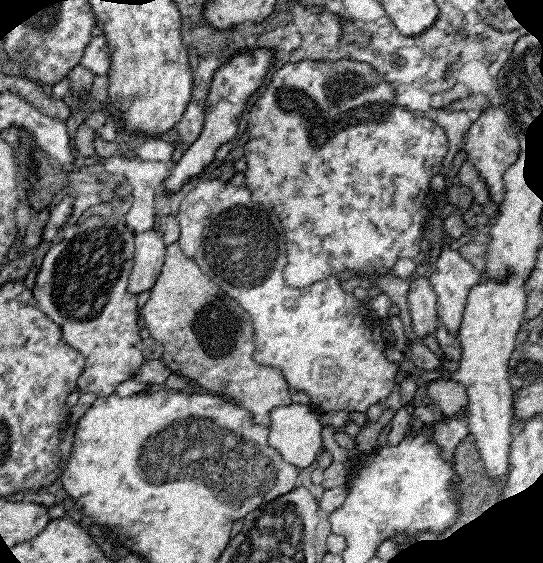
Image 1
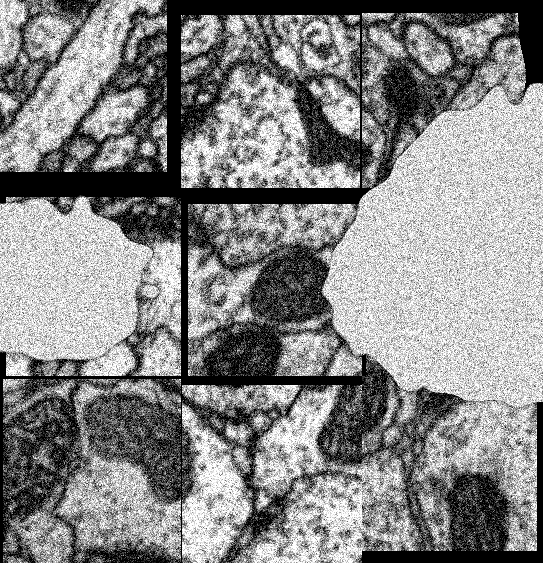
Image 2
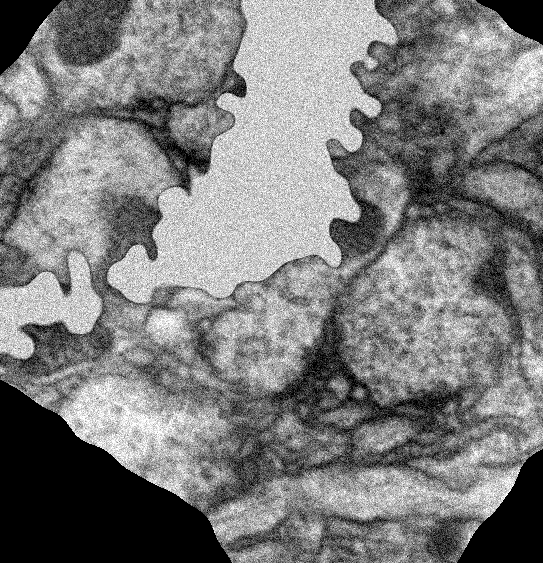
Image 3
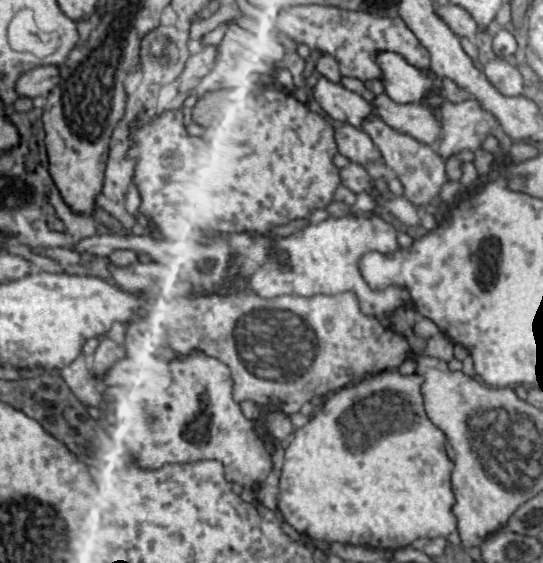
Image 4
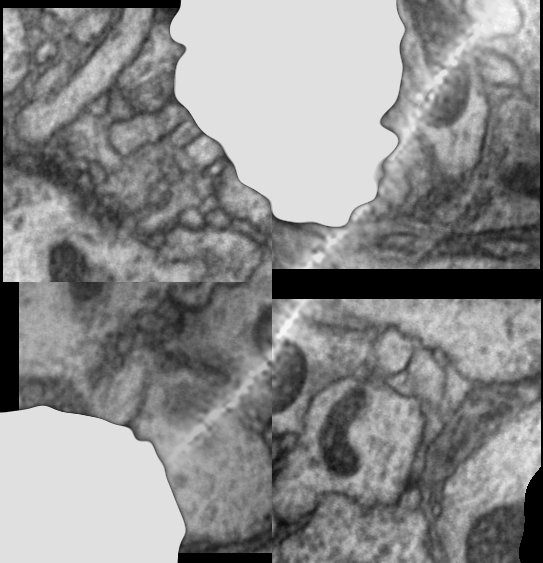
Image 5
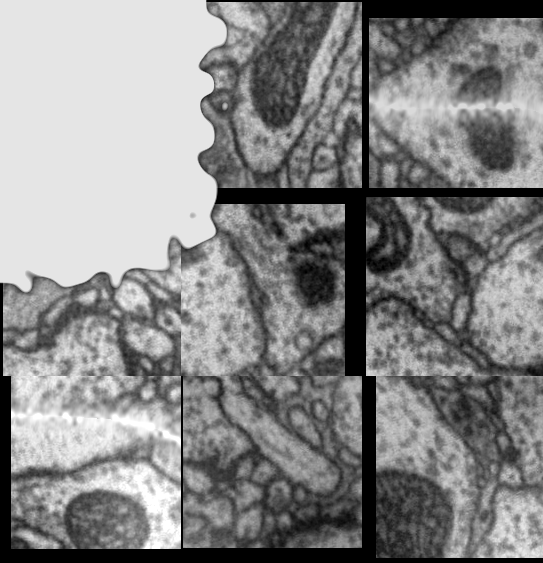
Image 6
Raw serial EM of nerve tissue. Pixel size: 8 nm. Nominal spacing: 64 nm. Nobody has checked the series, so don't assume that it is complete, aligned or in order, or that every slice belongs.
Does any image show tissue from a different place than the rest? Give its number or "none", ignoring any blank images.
none

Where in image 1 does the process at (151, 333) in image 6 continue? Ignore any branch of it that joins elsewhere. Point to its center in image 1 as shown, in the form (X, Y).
(422, 302)

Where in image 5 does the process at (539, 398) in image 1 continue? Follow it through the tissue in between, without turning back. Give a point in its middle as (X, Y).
(57, 75)

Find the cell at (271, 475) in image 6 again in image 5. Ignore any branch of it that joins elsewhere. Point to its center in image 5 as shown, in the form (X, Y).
(99, 105)

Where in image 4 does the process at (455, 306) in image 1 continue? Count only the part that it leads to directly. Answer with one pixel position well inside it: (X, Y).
(349, 108)

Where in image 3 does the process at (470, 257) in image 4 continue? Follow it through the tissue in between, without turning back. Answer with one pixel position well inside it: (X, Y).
(150, 452)

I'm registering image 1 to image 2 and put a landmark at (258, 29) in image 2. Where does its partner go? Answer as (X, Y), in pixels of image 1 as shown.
(457, 98)

